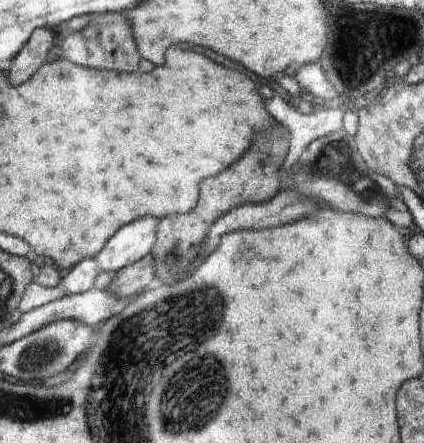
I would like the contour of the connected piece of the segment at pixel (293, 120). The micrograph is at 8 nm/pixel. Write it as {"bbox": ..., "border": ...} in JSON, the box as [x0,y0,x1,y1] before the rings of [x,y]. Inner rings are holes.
{"bbox":[266,97,343,173],"border":[[[272,97],[266,101],[268,113],[290,131],[290,148],[288,148],[287,160],[284,161],[282,172],[290,173],[292,165],[303,159],[305,149],[319,137],[330,135],[343,129],[342,108],[324,108],[310,114],[302,114],[297,111],[296,105],[290,105],[282,97]]]}

